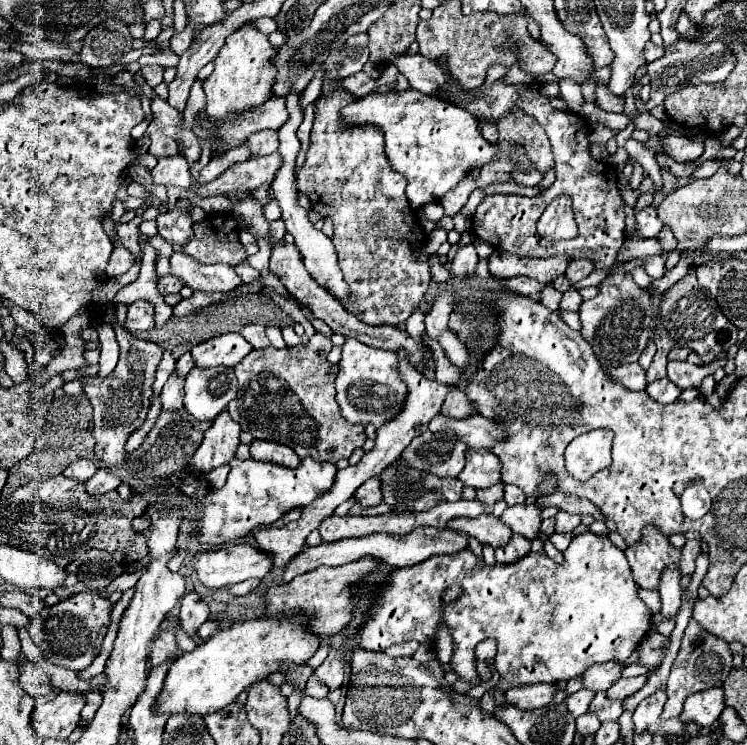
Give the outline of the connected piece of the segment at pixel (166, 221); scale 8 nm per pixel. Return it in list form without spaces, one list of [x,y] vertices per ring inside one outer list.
[[[180,199],[174,209],[160,213],[158,215],[158,233],[170,243],[170,245],[182,245],[188,243],[188,239],[192,239],[194,231],[192,231],[192,219],[188,213],[188,205],[190,201]]]

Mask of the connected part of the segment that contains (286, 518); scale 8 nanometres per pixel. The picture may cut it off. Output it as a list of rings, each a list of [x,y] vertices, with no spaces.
[[[303,507],[292,509],[286,515],[284,515],[283,517],[278,519],[273,524],[257,526],[251,531],[251,533],[254,534],[255,532],[257,532],[259,530],[268,529],[268,528],[272,528],[272,527],[273,528],[282,528],[282,527],[286,526],[288,523],[290,523],[291,521],[298,519],[301,515],[302,509],[303,509]]]

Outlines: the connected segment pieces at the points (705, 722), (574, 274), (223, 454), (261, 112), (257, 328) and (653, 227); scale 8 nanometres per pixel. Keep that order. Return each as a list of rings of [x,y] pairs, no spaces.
[[[720,687],[698,691],[696,695],[690,695],[684,701],[684,711],[680,713],[682,723],[696,723],[702,727],[710,727],[726,707],[724,703],[724,691]]]
[[[574,259],[566,269],[566,277],[570,283],[578,283],[580,279],[588,277],[594,271],[594,265],[588,259]]]
[[[228,411],[220,413],[220,417],[216,417],[212,427],[206,431],[204,443],[194,453],[192,465],[206,473],[214,471],[216,467],[228,465],[236,453],[236,447],[240,445],[238,437],[240,425],[230,419]]]
[[[270,97],[264,103],[264,107],[256,107],[256,109],[244,111],[242,115],[226,119],[224,123],[216,123],[216,129],[218,129],[216,135],[226,141],[226,149],[232,149],[232,147],[242,145],[250,134],[262,131],[262,129],[280,129],[286,121],[288,121],[288,109],[284,107],[284,97]]]
[[[244,325],[240,329],[240,335],[254,347],[254,349],[266,349],[270,345],[266,337],[266,327],[264,325]]]
[[[654,205],[636,211],[636,235],[640,235],[640,237],[656,237],[662,227],[664,225],[656,215]]]

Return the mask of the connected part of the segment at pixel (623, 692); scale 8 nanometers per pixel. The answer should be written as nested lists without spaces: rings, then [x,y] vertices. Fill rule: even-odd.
[[[634,677],[634,679],[618,679],[616,683],[612,683],[612,687],[606,691],[608,699],[618,699],[622,701],[624,697],[636,693],[638,689],[642,689],[646,683],[646,677]]]

